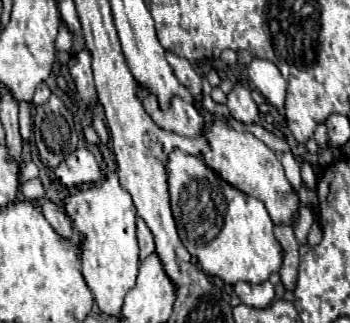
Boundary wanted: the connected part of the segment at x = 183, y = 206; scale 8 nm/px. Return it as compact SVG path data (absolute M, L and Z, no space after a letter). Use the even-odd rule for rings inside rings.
M179 149L169 153L165 169L179 237L207 275L221 277L225 283L235 285L239 281L263 283L273 271L279 271L283 251L273 235L275 225L263 201L235 189L199 157Z

